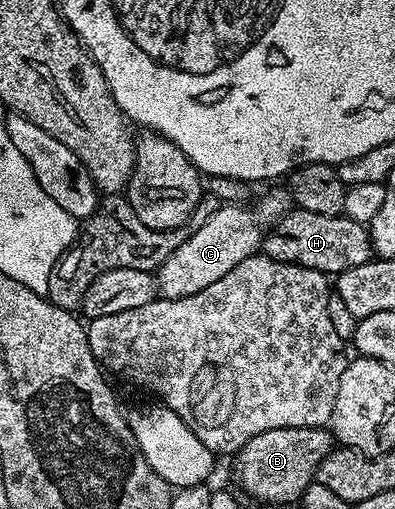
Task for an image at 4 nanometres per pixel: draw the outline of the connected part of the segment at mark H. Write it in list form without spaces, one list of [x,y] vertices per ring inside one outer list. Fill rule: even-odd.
[[[295,206],[282,216],[263,240],[262,255],[277,262],[289,262],[324,274],[353,270],[373,258],[368,225],[353,222],[345,215],[313,214],[313,210]]]

